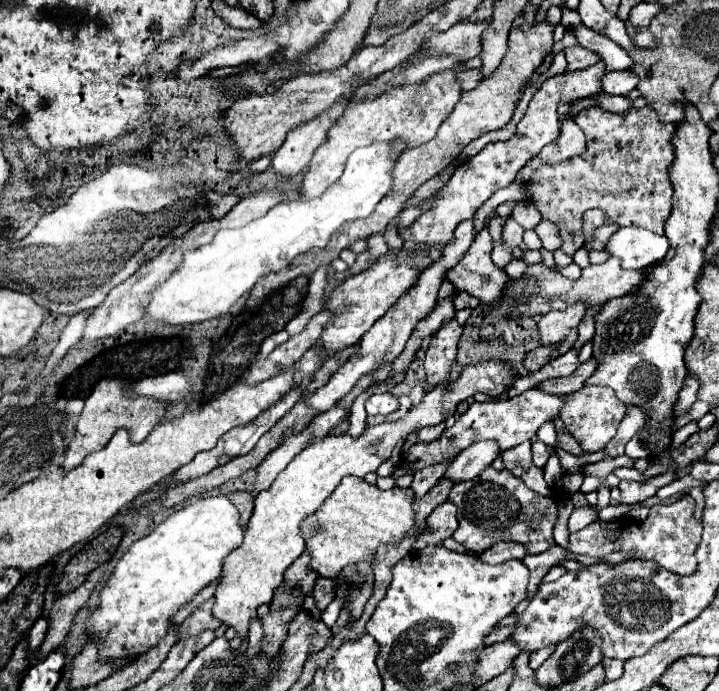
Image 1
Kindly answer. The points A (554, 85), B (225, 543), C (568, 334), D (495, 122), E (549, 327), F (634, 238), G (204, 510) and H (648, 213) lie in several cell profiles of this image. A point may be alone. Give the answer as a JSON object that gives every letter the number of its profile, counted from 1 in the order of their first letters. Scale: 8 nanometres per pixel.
{"A":1,"B":2,"C":3,"D":4,"E":3,"F":5,"G":2,"H":6}

